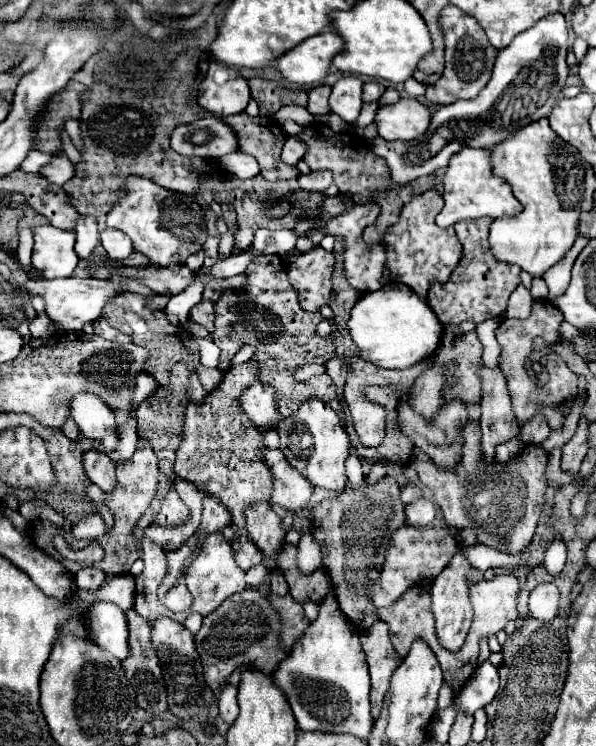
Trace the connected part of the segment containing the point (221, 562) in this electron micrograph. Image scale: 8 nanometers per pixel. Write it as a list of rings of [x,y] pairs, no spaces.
[[[210,534],[204,540],[200,554],[196,556],[196,560],[186,568],[186,584],[194,596],[194,604],[190,606],[190,612],[197,612],[202,617],[208,616],[210,612],[214,612],[224,602],[224,598],[228,598],[236,592],[242,592],[246,586],[248,588],[258,588],[266,576],[270,574],[270,570],[266,566],[252,566],[250,570],[242,570],[234,558],[234,551],[228,544],[226,538],[222,534]]]

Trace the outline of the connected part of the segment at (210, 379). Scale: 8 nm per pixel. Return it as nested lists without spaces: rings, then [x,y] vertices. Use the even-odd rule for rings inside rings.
[[[196,366],[196,372],[198,372],[198,378],[200,378],[202,386],[208,392],[214,390],[220,384],[220,380],[222,380],[222,376],[218,376],[218,370],[210,370],[210,368],[204,368],[204,366]]]

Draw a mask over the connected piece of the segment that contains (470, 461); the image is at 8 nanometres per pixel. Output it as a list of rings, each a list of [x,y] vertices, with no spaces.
[[[468,420],[464,426],[464,446],[460,464],[450,470],[438,470],[434,462],[422,450],[414,450],[410,464],[414,462],[414,470],[424,486],[434,492],[434,498],[444,514],[446,524],[456,530],[474,528],[478,534],[478,542],[498,548],[502,552],[518,554],[524,550],[534,536],[538,520],[544,510],[544,492],[546,492],[546,464],[548,452],[540,446],[524,446],[520,456],[506,466],[482,466],[480,464],[480,426],[474,420]]]

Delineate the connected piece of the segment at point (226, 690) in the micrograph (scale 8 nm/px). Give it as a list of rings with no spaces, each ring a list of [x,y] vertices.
[[[226,684],[226,686],[220,690],[220,696],[218,696],[220,718],[224,718],[228,726],[238,718],[238,700],[236,700],[236,694],[238,694],[238,692],[236,692],[236,686]]]

